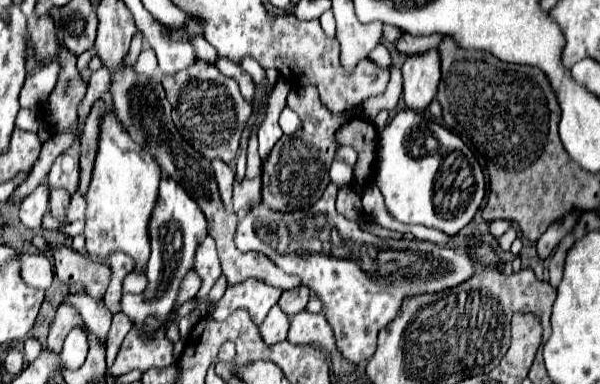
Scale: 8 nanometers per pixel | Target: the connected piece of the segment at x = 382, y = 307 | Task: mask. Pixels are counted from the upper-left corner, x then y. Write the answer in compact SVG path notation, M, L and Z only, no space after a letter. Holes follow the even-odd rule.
M328 184L322 198L312 208L292 214L274 212L260 204L240 220L236 246L242 252L262 252L286 274L298 276L302 284L322 300L322 314L334 328L342 354L352 362L364 362L376 352L378 332L400 314L400 304L404 304L406 296L442 292L444 288L462 284L472 278L476 260L468 256L468 248L438 246L418 238L394 240L372 236L372 232L364 232L358 222L338 214L336 194L338 186ZM326 222L330 226L330 238L334 236L332 248L328 252L324 252L322 246L310 250L306 242L312 238L320 242L320 230L326 228Z

